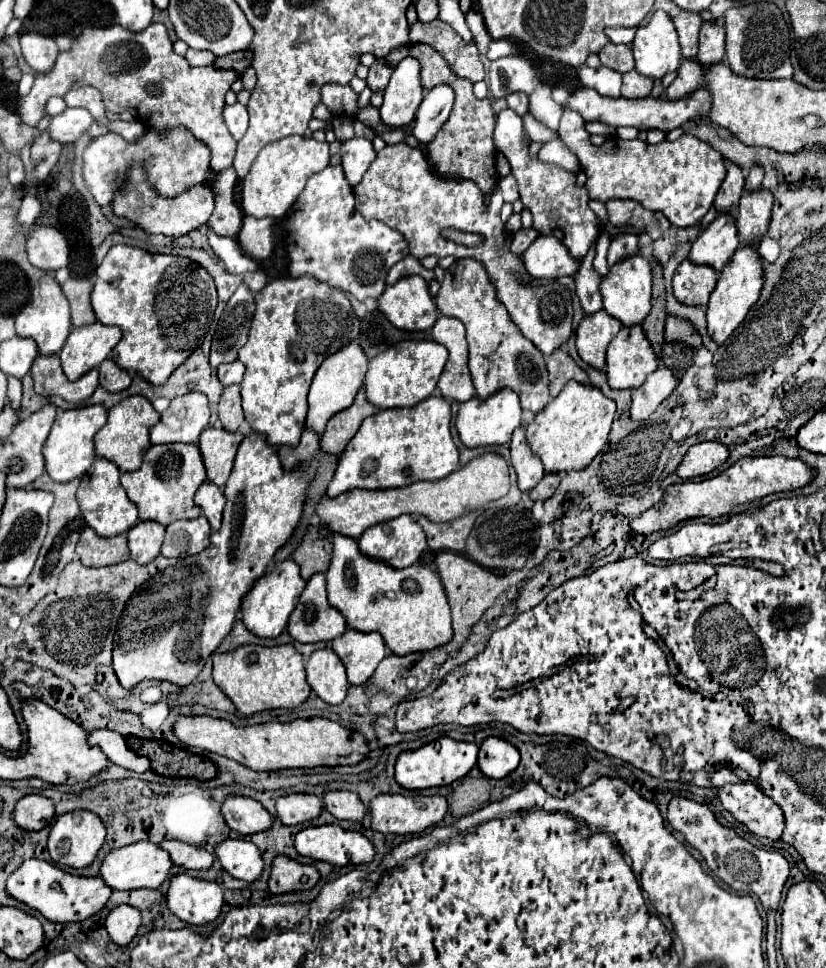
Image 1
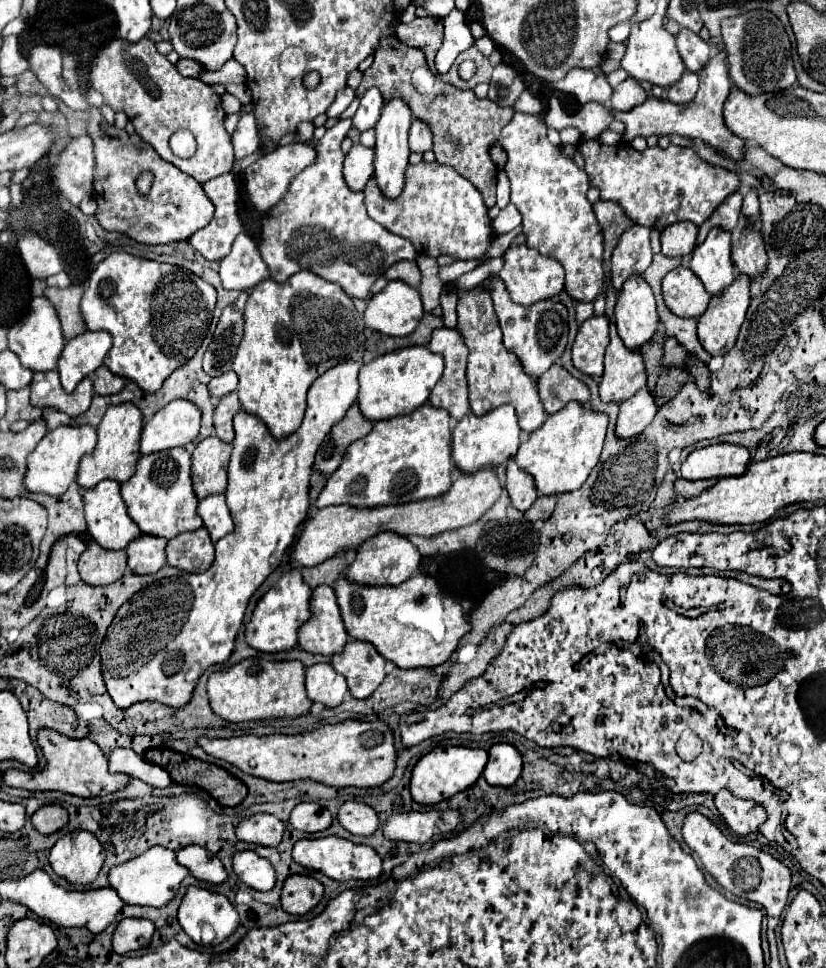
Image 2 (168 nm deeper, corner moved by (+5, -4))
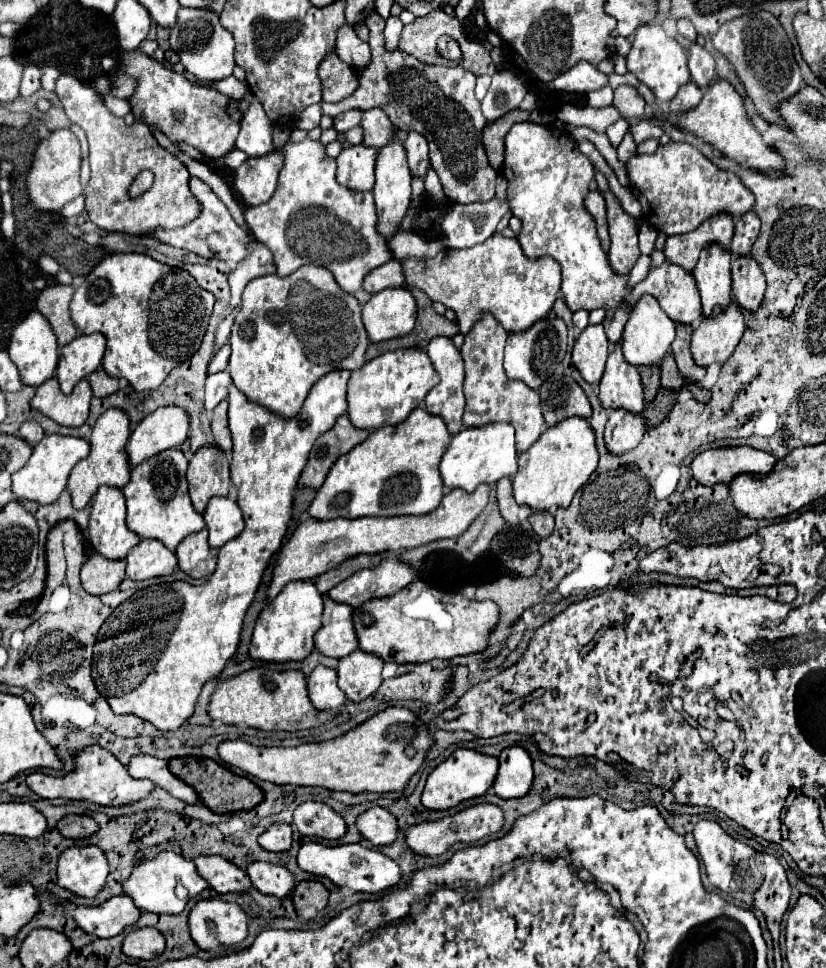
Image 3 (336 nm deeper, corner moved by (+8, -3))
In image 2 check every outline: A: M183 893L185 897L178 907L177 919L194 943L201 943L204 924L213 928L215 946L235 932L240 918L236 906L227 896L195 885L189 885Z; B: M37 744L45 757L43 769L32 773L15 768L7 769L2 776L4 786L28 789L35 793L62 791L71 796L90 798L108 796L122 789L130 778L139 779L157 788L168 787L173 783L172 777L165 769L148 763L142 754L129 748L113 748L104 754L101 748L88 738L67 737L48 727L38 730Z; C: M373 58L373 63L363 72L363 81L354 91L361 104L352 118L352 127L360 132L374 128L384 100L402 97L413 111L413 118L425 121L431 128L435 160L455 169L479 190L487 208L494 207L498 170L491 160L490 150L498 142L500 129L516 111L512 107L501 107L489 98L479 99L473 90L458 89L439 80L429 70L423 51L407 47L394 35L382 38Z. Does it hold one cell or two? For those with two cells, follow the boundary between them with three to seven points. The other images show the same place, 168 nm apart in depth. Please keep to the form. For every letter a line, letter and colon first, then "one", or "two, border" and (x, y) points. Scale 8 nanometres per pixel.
A: one
B: two, border (106, 754), (107, 767), (111, 771), (122, 772), (130, 777)
C: two, border (359, 97), (374, 85), (378, 88), (384, 99)

